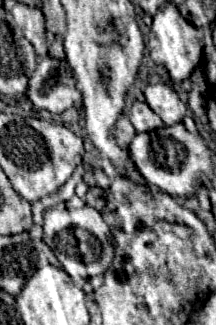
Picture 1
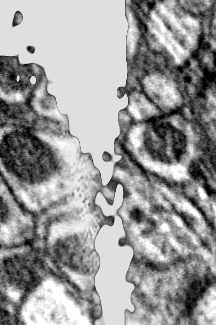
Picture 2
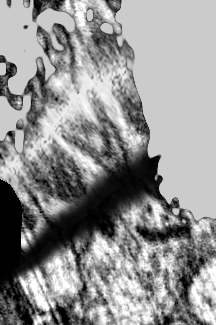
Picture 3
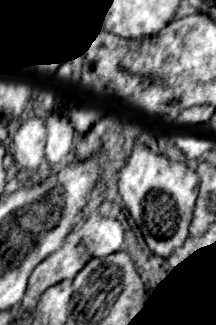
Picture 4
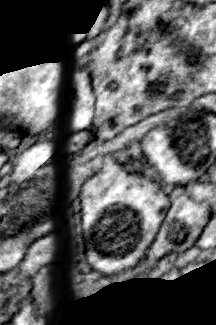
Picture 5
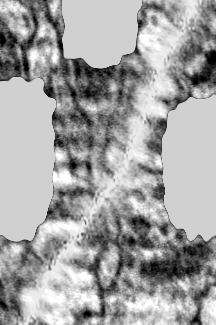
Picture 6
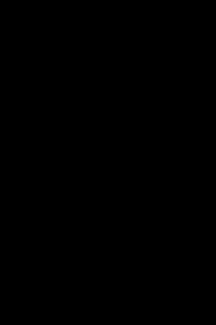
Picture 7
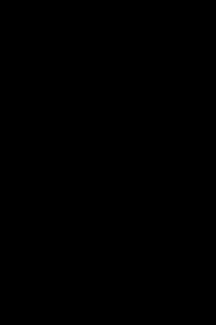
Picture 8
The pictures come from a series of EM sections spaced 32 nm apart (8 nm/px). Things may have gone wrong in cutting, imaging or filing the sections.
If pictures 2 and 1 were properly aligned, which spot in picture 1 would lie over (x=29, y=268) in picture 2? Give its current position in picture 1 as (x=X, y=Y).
(x=26, y=257)

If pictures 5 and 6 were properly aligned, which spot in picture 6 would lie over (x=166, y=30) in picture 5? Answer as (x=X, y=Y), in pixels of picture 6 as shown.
(x=191, y=259)

